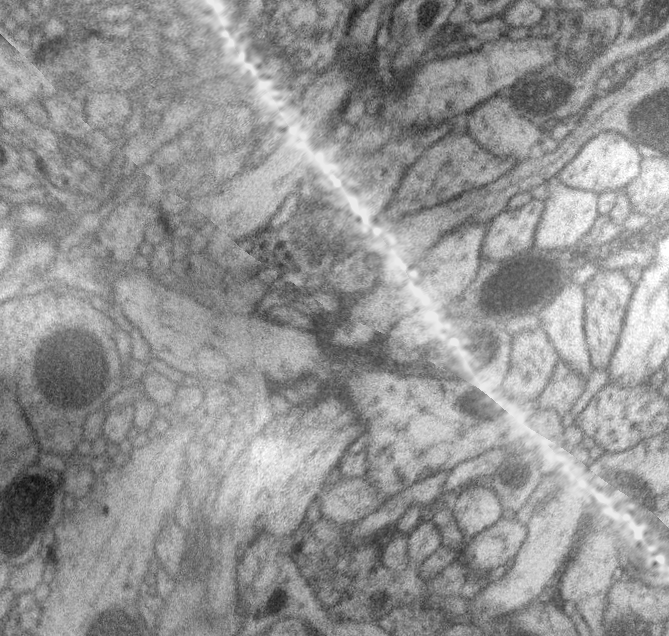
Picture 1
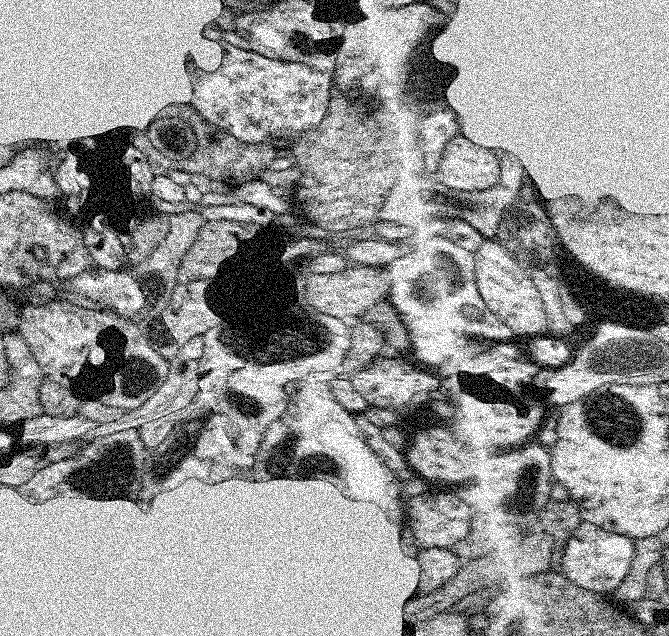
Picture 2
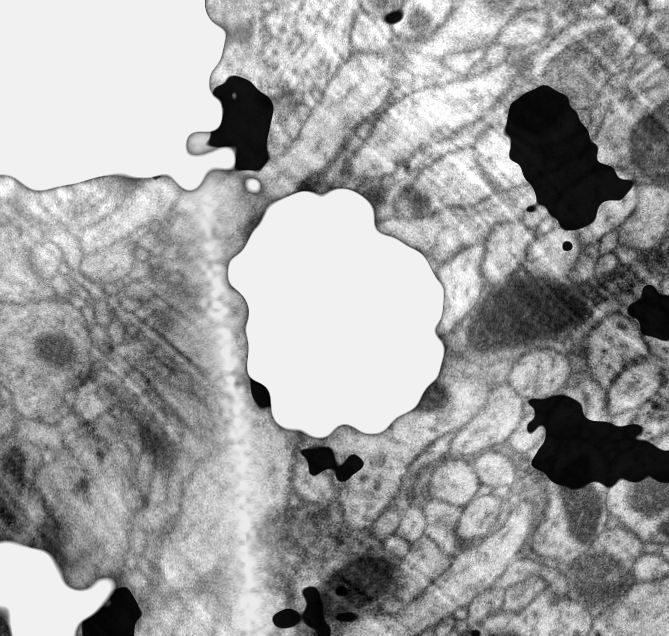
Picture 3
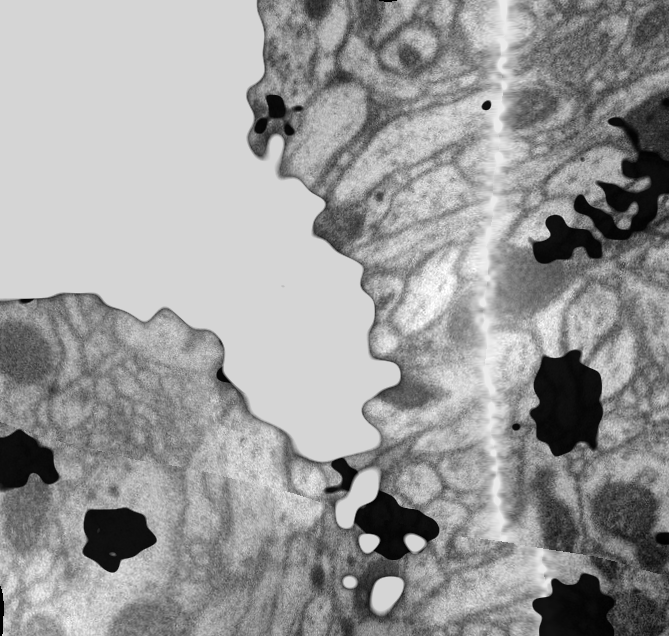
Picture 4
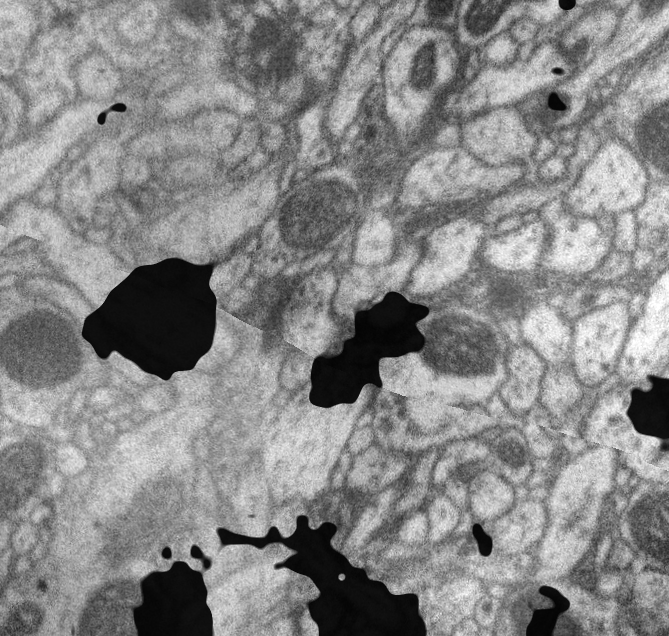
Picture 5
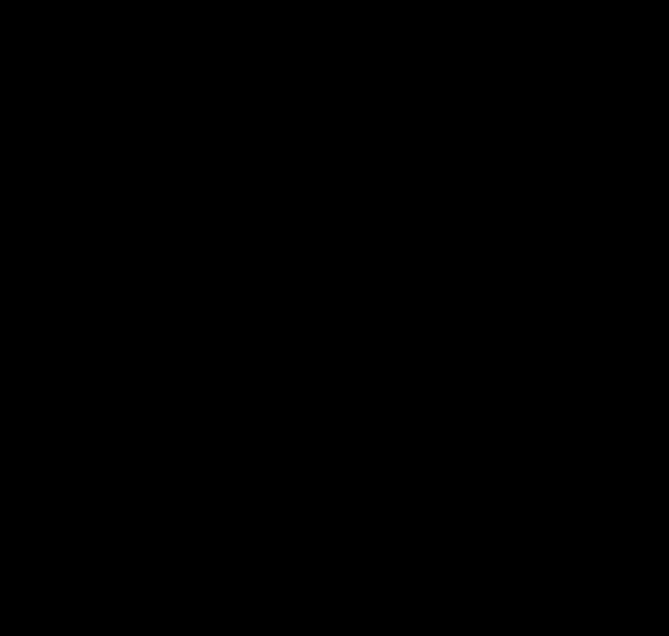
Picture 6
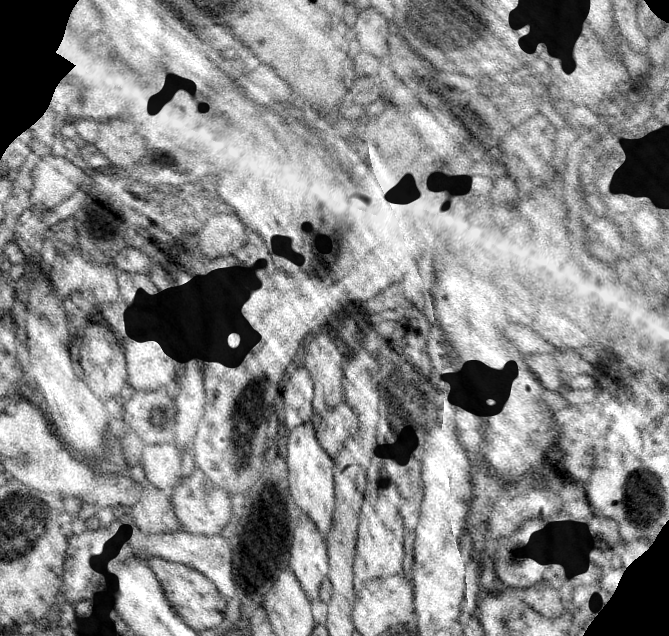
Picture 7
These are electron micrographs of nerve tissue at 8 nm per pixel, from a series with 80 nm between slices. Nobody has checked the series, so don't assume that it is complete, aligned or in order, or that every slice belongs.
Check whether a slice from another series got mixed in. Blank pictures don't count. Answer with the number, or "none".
2

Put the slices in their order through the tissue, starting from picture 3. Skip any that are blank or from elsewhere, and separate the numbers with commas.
3, 4, 7, 1, 5

